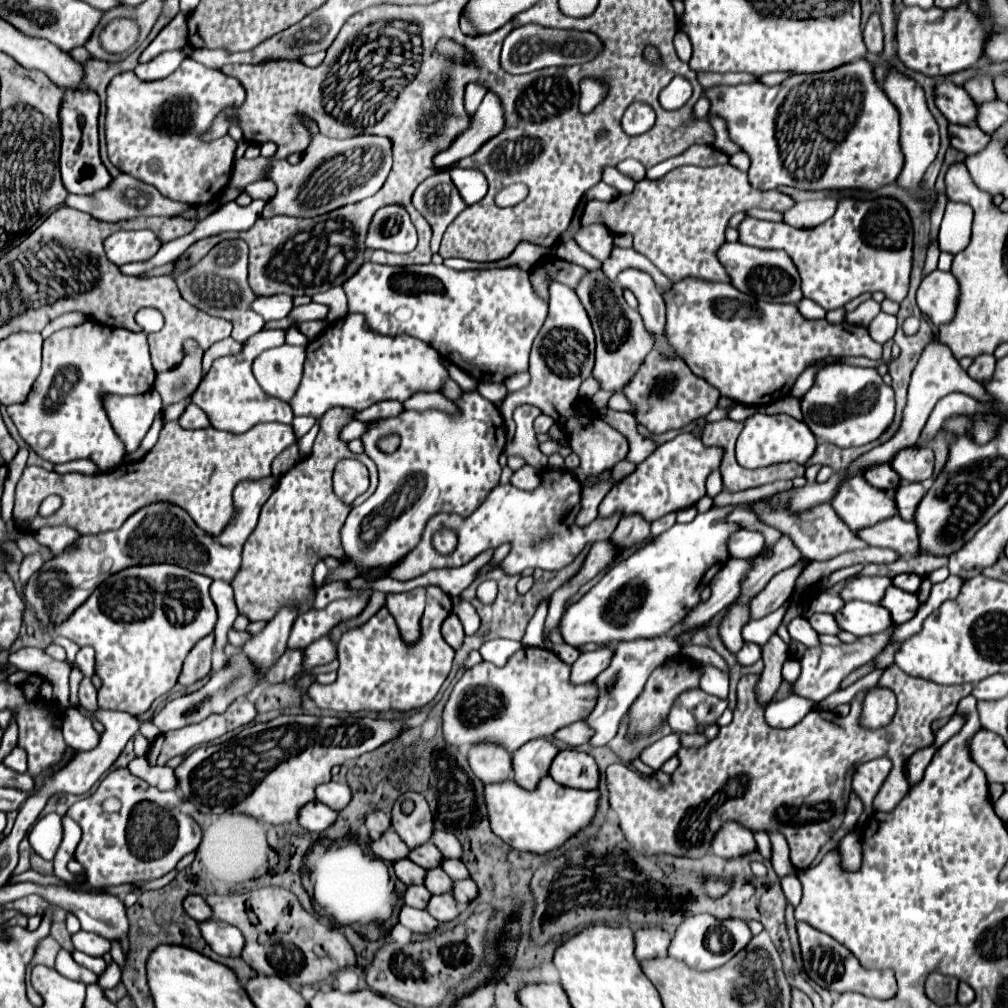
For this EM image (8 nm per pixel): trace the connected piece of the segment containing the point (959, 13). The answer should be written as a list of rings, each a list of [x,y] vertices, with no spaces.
[[[959,4],[951,10],[929,8],[921,10],[917,6],[903,6],[897,14],[897,56],[899,60],[925,76],[931,78],[945,78],[953,72],[961,72],[971,68],[983,56],[985,36],[991,24],[981,24],[981,18],[975,16],[965,4]]]

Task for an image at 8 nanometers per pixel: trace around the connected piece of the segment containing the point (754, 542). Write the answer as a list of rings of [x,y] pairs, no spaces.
[[[741,530],[729,540],[729,558],[751,558],[763,548],[763,536],[759,532]]]

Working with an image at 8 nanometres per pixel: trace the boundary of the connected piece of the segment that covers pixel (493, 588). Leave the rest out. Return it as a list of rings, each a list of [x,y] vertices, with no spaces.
[[[483,580],[477,588],[477,598],[485,604],[493,604],[493,600],[497,598],[497,582],[495,580]]]

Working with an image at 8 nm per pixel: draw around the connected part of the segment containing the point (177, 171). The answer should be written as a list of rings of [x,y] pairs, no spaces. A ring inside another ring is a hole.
[[[183,60],[171,76],[155,82],[141,82],[133,72],[123,72],[107,88],[105,138],[109,160],[121,172],[155,186],[171,200],[195,208],[209,204],[229,184],[237,142],[231,136],[201,142],[199,136],[221,110],[237,108],[243,100],[245,90],[237,78],[205,68],[195,60]]]

